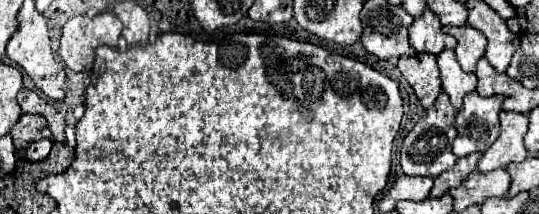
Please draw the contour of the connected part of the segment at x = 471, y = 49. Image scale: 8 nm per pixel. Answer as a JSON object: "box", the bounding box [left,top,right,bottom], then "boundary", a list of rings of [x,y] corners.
{"box":[442,24,486,72],"boundary":[[[468,24],[466,26],[442,26],[442,32],[454,36],[458,40],[458,46],[454,50],[456,50],[456,56],[458,56],[462,70],[474,72],[476,62],[484,56],[486,38]]]}

